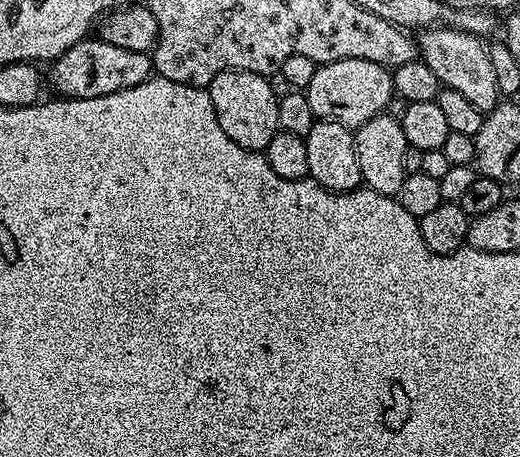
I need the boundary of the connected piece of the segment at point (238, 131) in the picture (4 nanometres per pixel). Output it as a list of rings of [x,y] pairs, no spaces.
[[[226,70],[208,83],[206,95],[214,102],[218,126],[226,130],[226,138],[234,138],[238,146],[251,152],[263,153],[270,140],[282,131],[279,124],[279,99],[270,90],[268,77],[246,70]]]

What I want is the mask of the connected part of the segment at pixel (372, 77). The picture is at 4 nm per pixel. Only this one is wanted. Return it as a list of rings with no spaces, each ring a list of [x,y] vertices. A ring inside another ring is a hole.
[[[338,59],[319,65],[313,81],[304,91],[315,117],[336,119],[353,132],[360,122],[381,115],[394,98],[391,71],[382,64],[367,62],[366,59]]]

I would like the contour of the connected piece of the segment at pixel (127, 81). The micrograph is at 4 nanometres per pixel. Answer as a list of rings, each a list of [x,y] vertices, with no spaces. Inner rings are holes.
[[[85,38],[70,46],[54,62],[56,68],[56,88],[59,95],[74,100],[98,98],[114,94],[123,88],[133,88],[153,75],[152,57],[138,50],[126,50],[99,38]]]

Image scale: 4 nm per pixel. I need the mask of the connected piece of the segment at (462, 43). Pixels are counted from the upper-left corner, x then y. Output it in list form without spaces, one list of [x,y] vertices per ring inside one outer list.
[[[451,26],[427,27],[418,36],[418,56],[430,66],[430,70],[434,70],[443,87],[458,90],[458,94],[474,102],[476,108],[485,107],[484,92],[499,93],[489,45],[479,36]]]

